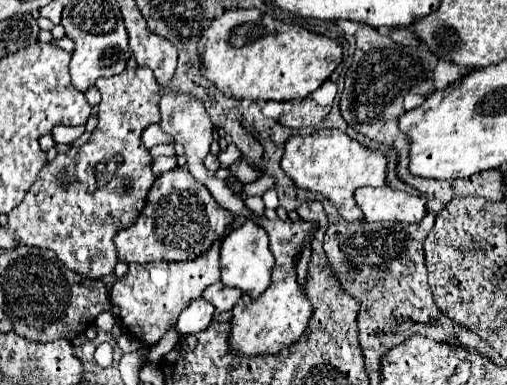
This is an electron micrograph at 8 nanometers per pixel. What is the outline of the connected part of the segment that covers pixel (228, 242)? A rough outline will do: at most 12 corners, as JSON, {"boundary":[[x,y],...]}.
{"boundary":[[246,221],[222,239],[222,283],[250,295],[270,285],[266,231]]}

